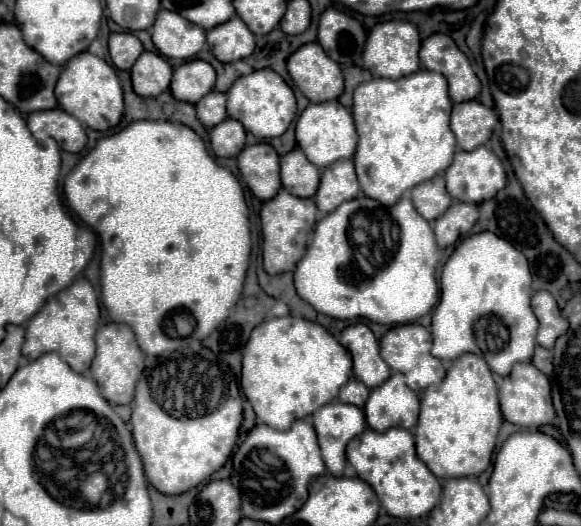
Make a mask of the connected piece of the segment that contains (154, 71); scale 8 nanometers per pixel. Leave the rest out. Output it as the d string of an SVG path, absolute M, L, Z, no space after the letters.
M144 51L132 67L132 85L140 97L154 97L168 89L172 79L170 63L158 55Z

